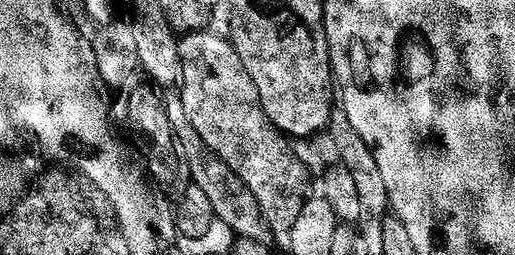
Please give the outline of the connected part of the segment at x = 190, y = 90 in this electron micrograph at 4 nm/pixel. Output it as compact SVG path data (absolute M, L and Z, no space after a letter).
M197 30L180 37L178 43L180 111L189 119L194 134L202 140L200 143L212 155L219 157L247 186L270 233L274 237L285 238L288 237L291 226L295 226L295 218L299 218L299 210L303 210L305 201L310 195L308 172L310 169L303 162L299 162L299 158L295 158L290 141L265 117L255 86L247 70L243 70L243 64L239 62L239 54L235 54L232 43L224 35L221 36L212 36L209 30Z

